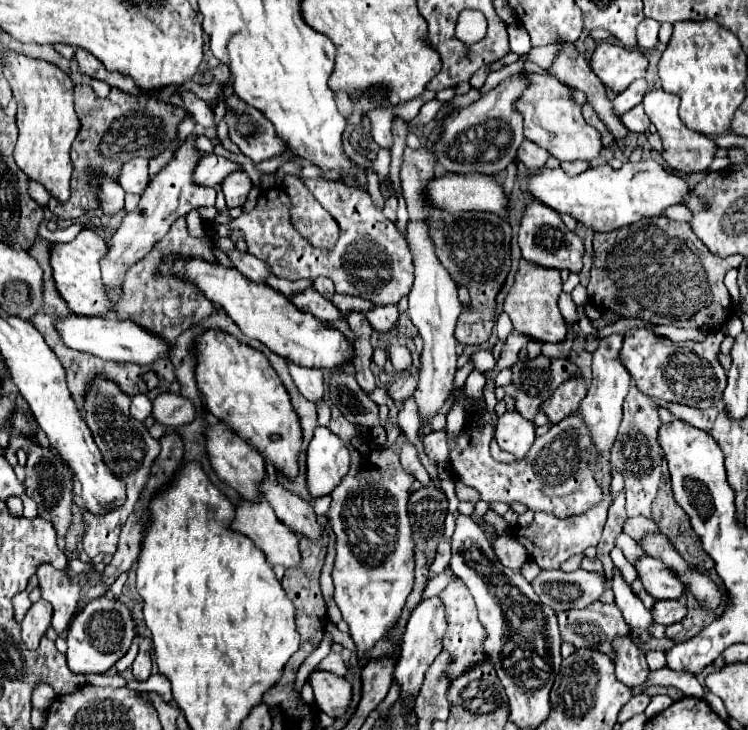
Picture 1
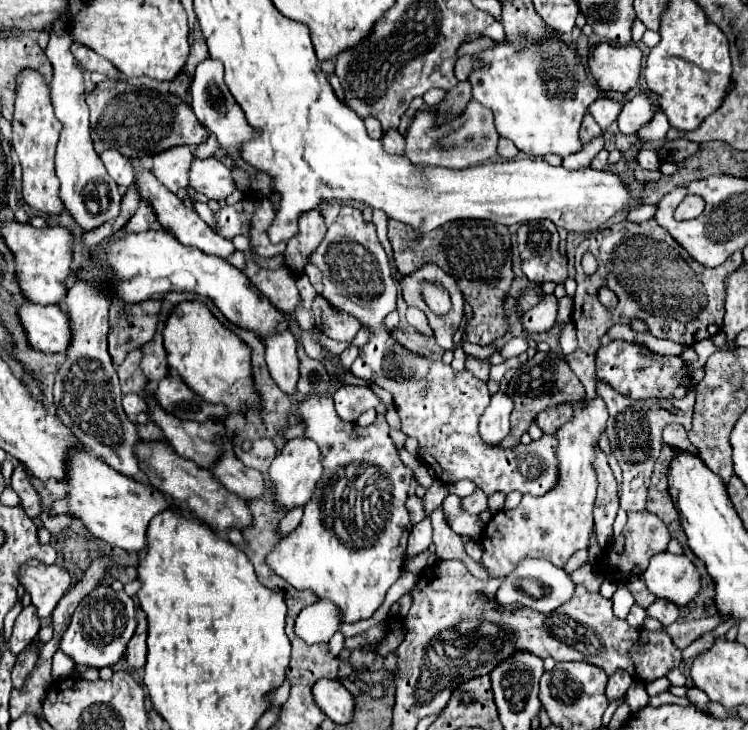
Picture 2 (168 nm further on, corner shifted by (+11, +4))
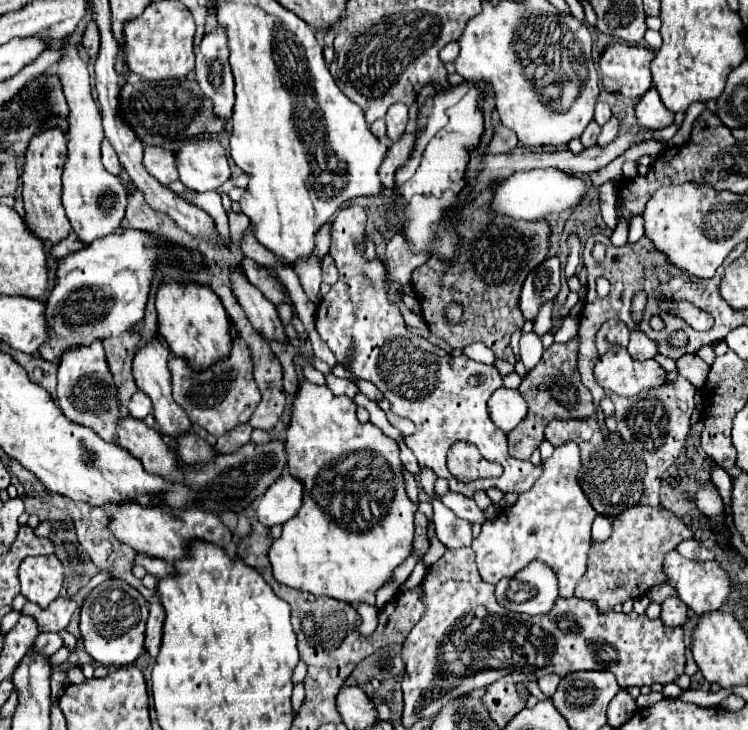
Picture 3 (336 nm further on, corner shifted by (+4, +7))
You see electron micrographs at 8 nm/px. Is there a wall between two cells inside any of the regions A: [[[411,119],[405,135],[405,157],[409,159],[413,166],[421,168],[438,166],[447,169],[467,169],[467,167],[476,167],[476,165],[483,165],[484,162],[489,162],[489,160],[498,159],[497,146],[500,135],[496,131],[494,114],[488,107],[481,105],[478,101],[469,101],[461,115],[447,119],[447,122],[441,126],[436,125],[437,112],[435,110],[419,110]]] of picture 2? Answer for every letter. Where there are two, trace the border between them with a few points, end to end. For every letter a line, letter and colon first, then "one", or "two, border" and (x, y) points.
A: one

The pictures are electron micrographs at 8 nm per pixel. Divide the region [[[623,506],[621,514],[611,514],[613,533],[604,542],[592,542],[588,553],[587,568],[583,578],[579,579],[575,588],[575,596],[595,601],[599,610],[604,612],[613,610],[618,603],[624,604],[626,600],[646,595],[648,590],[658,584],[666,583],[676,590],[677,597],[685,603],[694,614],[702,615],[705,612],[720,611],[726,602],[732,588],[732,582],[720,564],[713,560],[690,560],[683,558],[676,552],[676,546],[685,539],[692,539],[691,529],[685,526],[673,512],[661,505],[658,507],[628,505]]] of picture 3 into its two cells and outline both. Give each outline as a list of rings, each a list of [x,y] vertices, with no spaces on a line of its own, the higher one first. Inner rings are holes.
[[[628,505],[621,514],[611,514],[613,533],[604,542],[592,542],[587,568],[575,588],[575,596],[595,601],[599,610],[613,610],[618,603],[646,595],[648,590],[665,583],[663,574],[665,555],[685,539],[692,539],[691,529],[673,512],[658,507]]]
[[[671,550],[665,555],[663,574],[665,583],[676,590],[677,597],[685,603],[694,614],[702,615],[705,612],[720,611],[726,602],[732,588],[732,582],[718,562],[713,560],[690,560],[683,558],[676,550]]]

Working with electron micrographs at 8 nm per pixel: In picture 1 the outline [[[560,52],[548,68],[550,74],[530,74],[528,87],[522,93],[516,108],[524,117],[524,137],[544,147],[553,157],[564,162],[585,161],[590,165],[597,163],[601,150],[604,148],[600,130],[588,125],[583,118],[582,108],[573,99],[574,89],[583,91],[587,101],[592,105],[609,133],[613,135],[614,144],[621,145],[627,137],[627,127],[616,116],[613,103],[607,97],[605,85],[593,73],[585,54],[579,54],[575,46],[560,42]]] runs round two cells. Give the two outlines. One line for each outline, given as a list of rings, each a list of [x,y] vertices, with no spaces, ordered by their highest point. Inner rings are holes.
[[[560,42],[559,46],[560,52],[548,71],[567,87],[583,91],[599,119],[613,135],[614,144],[621,145],[630,131],[621,123],[620,116],[616,116],[613,103],[607,97],[605,85],[591,70],[585,54],[579,54],[570,43]]]
[[[530,74],[530,82],[522,93],[516,108],[524,117],[524,137],[544,147],[553,157],[564,162],[585,161],[597,163],[604,148],[600,130],[588,125],[583,118],[582,108],[573,99],[573,89],[556,79],[553,74]]]

